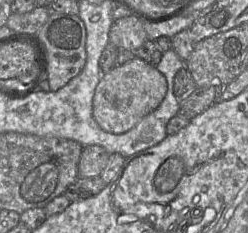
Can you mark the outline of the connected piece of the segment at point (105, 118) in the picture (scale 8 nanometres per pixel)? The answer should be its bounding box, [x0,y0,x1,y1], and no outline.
[93,60,167,134]

